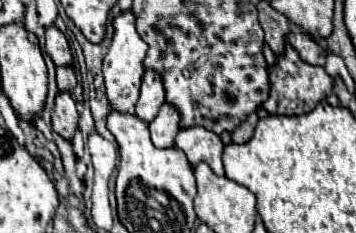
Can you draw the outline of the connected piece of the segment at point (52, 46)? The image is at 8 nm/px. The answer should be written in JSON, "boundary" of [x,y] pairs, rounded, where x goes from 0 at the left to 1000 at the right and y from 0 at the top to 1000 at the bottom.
{"boundary":[[[152,107],[129,116],[129,227],[146,245],[152,279],[197,279],[202,270],[202,227],[185,159],[174,133]]]}

